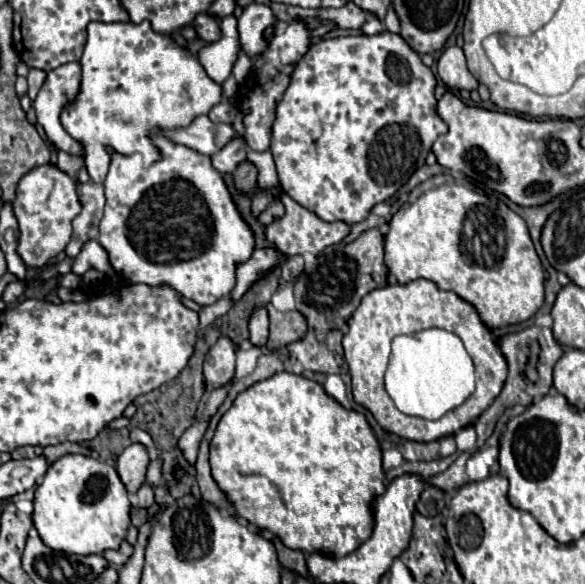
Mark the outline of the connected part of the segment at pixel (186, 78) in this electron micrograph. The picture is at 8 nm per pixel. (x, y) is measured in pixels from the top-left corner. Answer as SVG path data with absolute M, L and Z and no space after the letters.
M143 20L141 24L91 22L87 26L87 44L81 56L81 68L81 88L77 96L63 108L61 124L69 132L69 136L73 136L83 146L81 156L95 184L105 182L111 164L109 148L123 156L139 152L141 156L145 156L147 166L155 164L157 160L161 160L161 152L151 140L153 132L157 134L157 130L165 132L173 128L185 128L197 116L209 114L209 110L221 102L221 86L209 80L209 76L205 76L205 70L201 68L199 60L169 36L157 34L151 28L149 20Z

